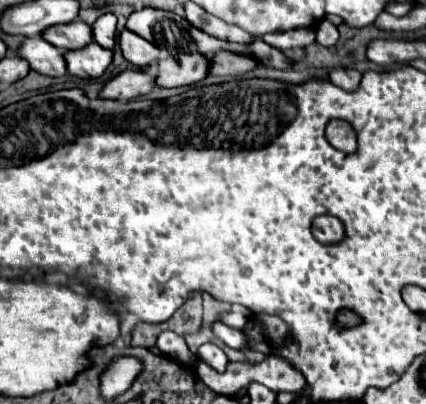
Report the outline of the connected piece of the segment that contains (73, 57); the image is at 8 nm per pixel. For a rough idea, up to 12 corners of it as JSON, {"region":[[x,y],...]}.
{"region":[[92,42],[64,52],[68,74],[98,78],[110,66],[112,50]]}

